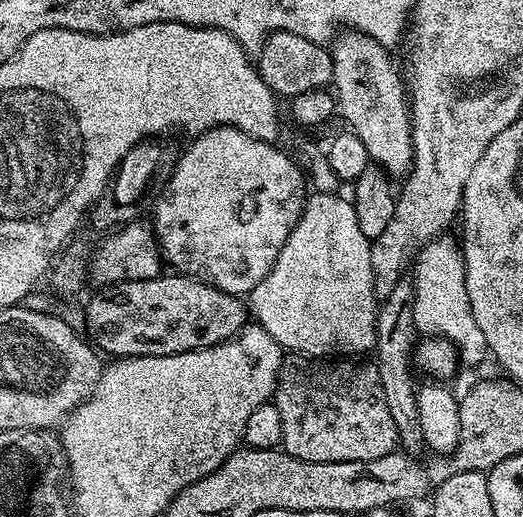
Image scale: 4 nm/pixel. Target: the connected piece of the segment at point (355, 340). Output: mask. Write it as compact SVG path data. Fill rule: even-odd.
M314 192L308 196L301 219L282 247L269 275L249 295L249 309L254 320L273 336L280 348L312 359L351 357L355 355L353 353L370 352L376 341L379 305L373 287L371 241L359 228L354 204L339 196L336 192Z

